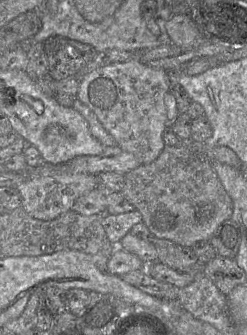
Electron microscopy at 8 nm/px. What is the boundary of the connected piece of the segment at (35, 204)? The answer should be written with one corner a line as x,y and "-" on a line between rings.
42,162
25,170
25,180
17,187
21,195
21,207
33,218
49,221
72,210
78,198
99,186
98,175
75,173
66,164

